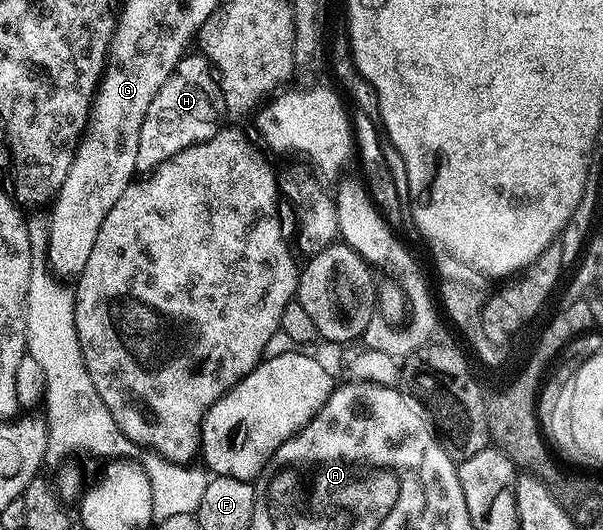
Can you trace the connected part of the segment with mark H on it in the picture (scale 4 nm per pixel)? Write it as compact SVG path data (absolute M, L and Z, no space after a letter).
M187 54L178 61L172 75L158 89L151 106L148 107L143 126L140 127L140 146L136 155L136 171L139 174L154 172L172 155L212 136L209 130L202 130L222 112L221 93L217 80L212 76L209 61L201 54L192 54Z

